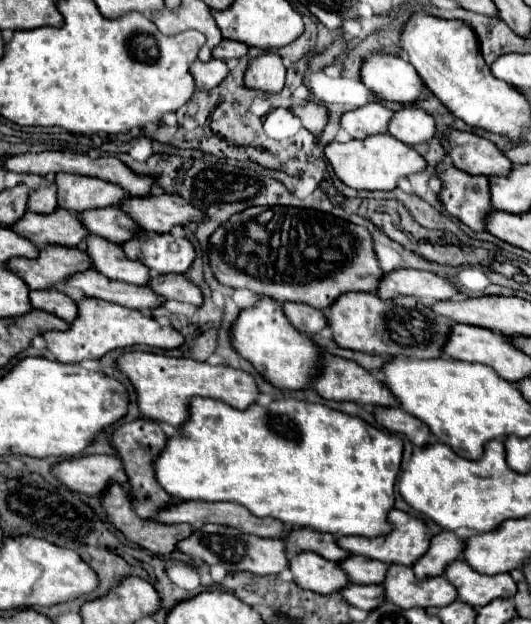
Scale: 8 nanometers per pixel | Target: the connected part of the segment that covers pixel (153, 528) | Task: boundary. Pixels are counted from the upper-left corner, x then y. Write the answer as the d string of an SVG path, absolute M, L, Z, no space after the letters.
M112 484L106 494L102 496L102 506L106 508L108 512L108 520L134 544L138 544L140 548L144 550L150 550L152 554L158 554L158 556L166 556L170 552L176 550L176 544L184 538L188 538L194 528L190 524L162 524L158 520L142 520L134 508L132 508L132 496L128 492L128 486L120 486L120 484Z

